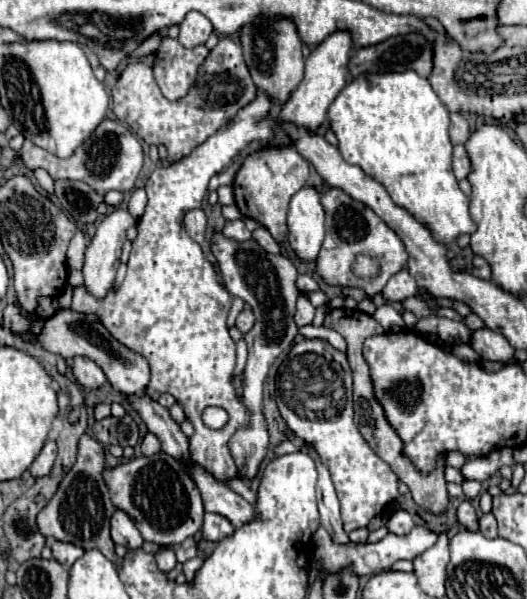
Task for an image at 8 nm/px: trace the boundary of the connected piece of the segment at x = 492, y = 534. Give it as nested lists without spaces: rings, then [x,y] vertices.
[[[483,514],[479,518],[479,532],[485,538],[497,538],[497,522],[495,522],[493,514]]]

